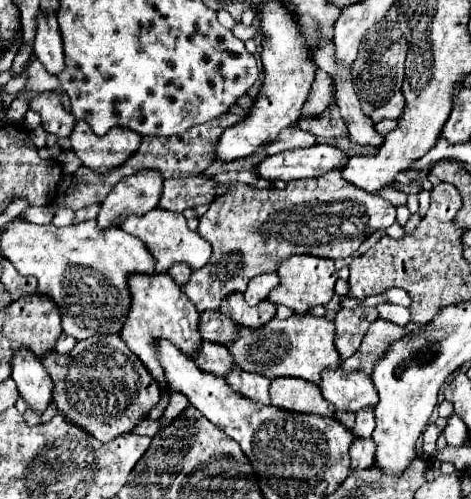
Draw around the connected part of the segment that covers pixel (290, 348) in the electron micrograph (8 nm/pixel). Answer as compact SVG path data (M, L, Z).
M292 315L286 321L272 319L262 329L240 327L238 337L228 345L228 351L234 355L238 367L248 373L260 373L268 379L276 377L298 377L320 385L322 371L338 367L340 357L334 347L334 323L328 319L318 319L314 315Z

